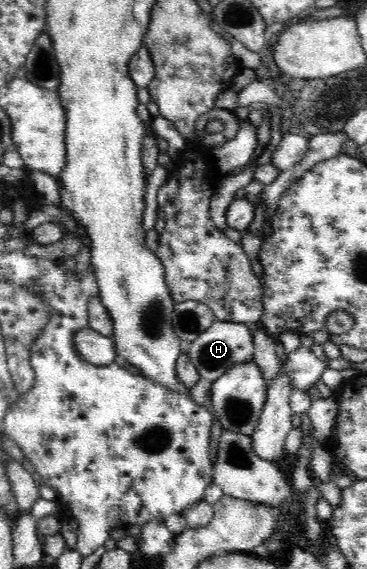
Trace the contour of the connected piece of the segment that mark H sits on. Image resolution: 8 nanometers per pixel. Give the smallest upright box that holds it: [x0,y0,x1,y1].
[188,321,255,382]

